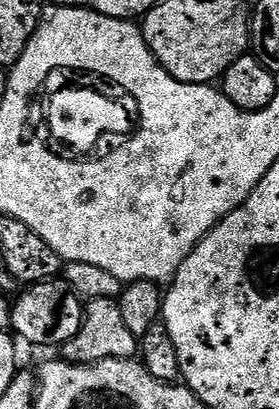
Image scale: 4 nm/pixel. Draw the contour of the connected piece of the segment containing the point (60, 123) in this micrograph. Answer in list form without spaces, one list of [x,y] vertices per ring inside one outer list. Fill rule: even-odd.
[[[57,65],[55,68],[50,68],[42,82],[30,92],[29,100],[27,100],[26,117],[22,123],[24,129],[24,142],[38,142],[40,146],[48,146],[52,148],[52,152],[56,152],[56,148],[60,146],[60,150],[64,148],[66,152],[65,158],[68,162],[80,162],[84,159],[90,159],[92,162],[98,162],[104,158],[108,158],[106,148],[112,140],[116,138],[127,138],[123,132],[100,132],[88,148],[76,148],[72,142],[68,142],[68,116],[62,116],[62,92],[72,92],[72,90],[82,90],[82,92],[90,92],[98,98],[102,98],[102,92],[106,92],[106,102],[110,102],[108,98],[112,96],[112,92],[120,86],[114,76],[100,72],[96,68],[83,68],[79,65]],[[104,134],[104,136],[102,136]]]

